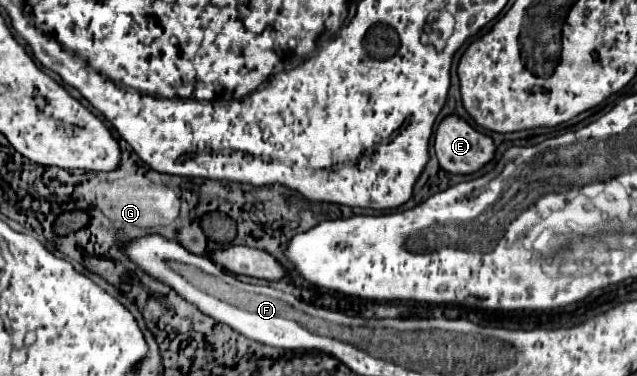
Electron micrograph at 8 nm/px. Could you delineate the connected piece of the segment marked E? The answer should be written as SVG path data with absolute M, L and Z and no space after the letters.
M457 114L445 116L435 132L435 154L443 170L473 174L493 158L495 144Z

